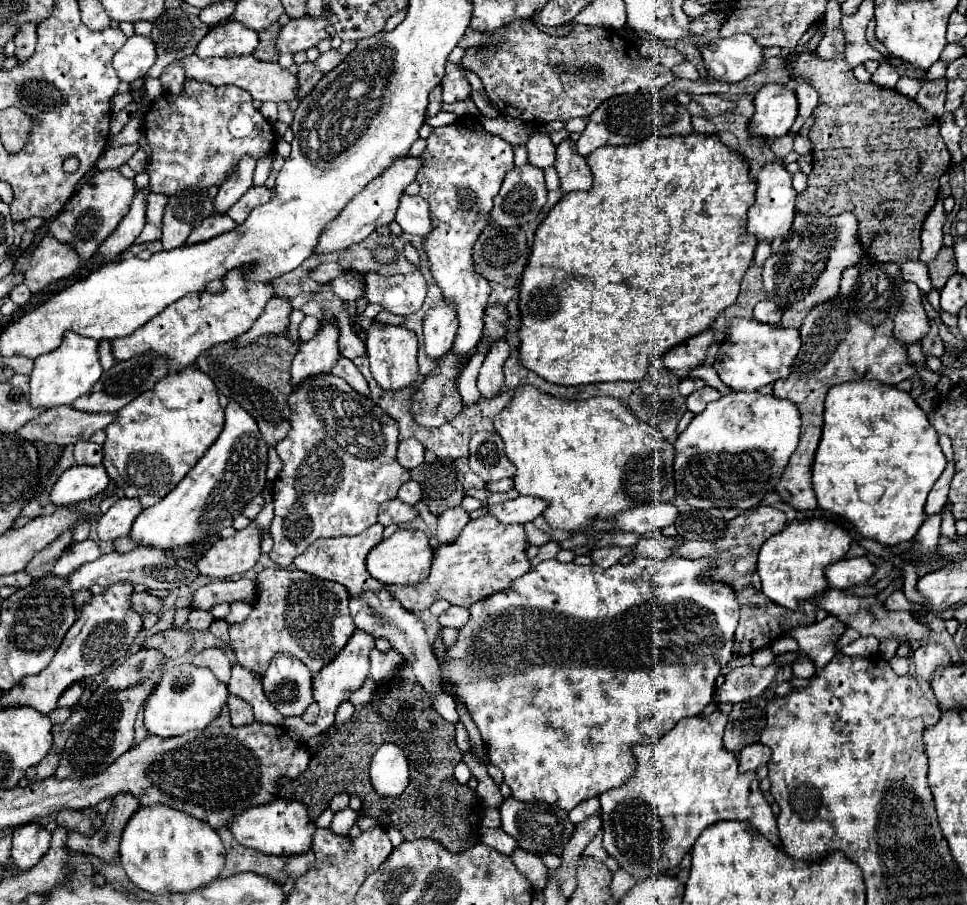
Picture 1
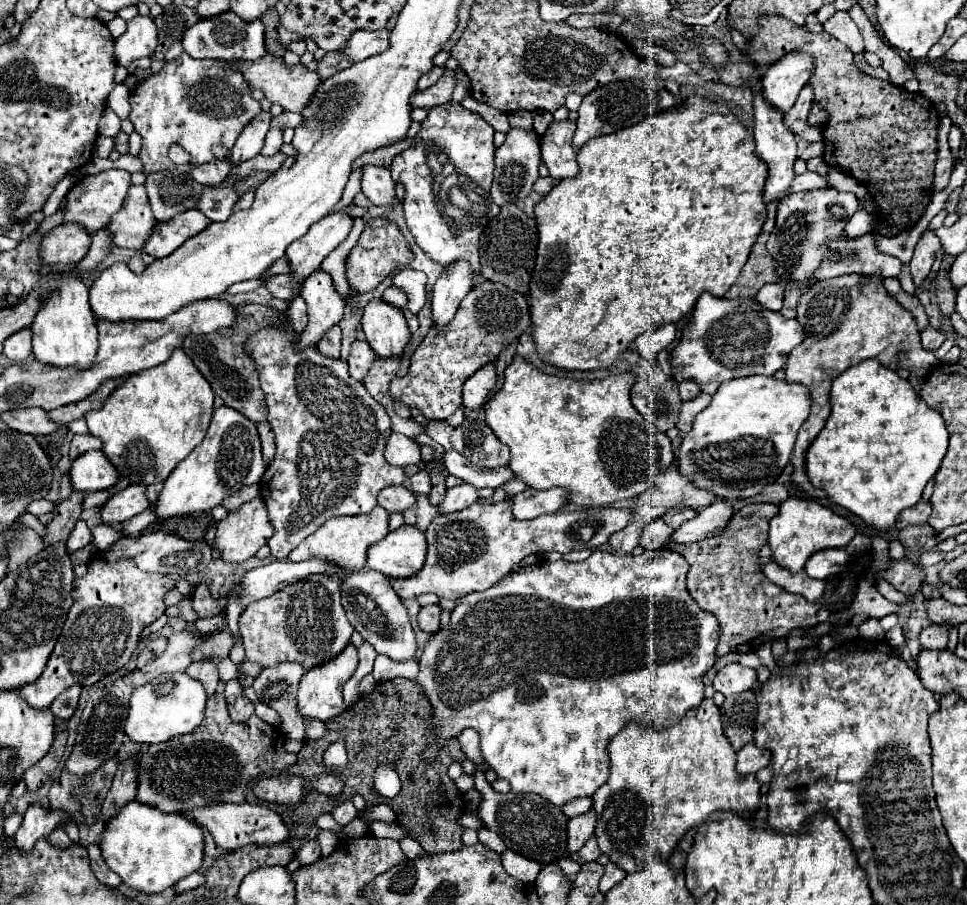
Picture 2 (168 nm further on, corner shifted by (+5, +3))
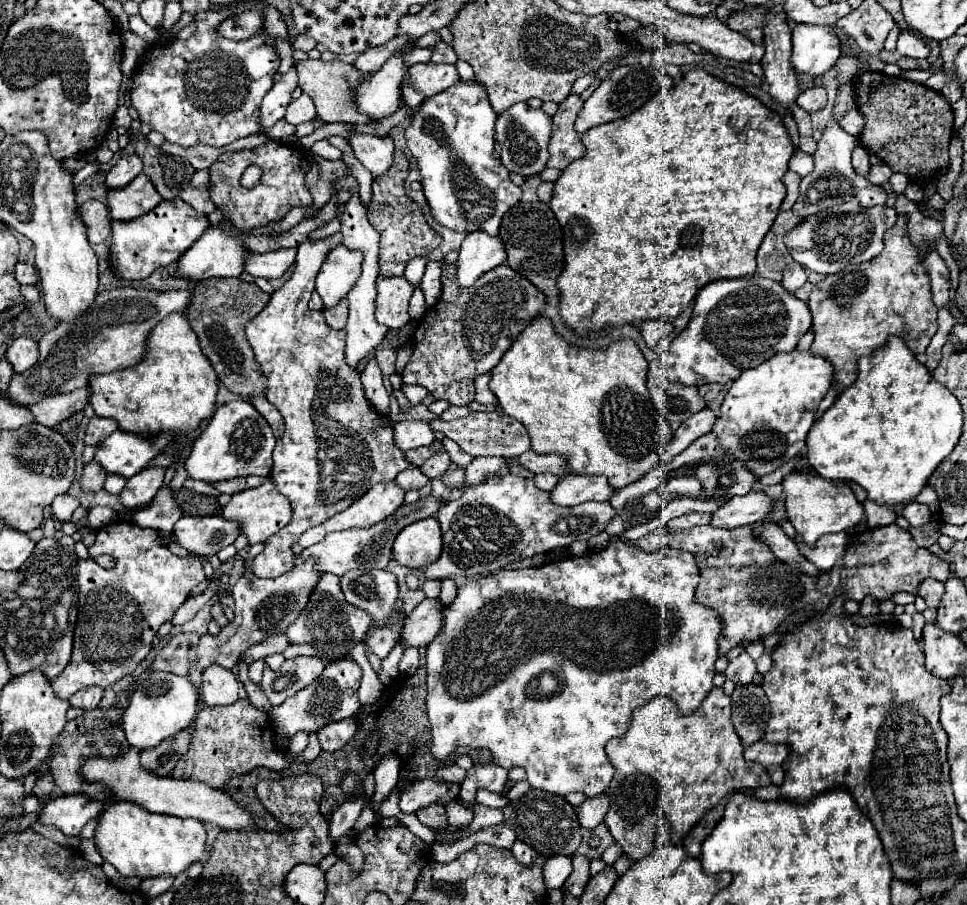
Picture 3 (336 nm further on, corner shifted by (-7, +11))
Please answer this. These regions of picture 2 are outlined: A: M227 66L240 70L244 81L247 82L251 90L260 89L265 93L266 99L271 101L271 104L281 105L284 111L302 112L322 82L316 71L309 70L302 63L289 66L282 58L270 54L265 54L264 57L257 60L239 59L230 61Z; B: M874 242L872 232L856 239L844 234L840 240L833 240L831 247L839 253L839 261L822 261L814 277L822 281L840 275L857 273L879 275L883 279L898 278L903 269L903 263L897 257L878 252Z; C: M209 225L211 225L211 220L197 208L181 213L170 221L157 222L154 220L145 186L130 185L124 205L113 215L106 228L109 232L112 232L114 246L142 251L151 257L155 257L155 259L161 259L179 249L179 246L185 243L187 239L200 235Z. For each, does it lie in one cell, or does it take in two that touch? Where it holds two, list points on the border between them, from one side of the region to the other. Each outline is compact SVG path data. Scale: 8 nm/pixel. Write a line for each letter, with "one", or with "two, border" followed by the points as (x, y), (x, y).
A: one
B: one
C: two, border (158, 222), (141, 247), (141, 250)

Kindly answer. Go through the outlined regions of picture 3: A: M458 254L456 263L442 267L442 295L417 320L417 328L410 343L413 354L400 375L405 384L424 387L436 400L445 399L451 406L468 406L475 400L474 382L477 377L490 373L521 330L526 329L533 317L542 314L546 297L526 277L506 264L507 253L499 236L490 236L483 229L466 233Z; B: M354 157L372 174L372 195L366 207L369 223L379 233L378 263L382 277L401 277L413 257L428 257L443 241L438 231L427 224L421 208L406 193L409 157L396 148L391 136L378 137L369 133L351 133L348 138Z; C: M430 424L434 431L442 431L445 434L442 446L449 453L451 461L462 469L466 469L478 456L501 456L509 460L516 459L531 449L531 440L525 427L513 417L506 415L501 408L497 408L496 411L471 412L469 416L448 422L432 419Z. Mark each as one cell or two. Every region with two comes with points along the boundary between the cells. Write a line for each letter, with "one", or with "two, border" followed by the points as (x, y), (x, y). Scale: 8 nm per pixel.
A: two, border (456, 263), (456, 279), (462, 287), (470, 286), (484, 272), (500, 264), (505, 264)
B: two, border (395, 147), (388, 169), (378, 176), (372, 177)
C: two, border (446, 436), (460, 447), (474, 457)

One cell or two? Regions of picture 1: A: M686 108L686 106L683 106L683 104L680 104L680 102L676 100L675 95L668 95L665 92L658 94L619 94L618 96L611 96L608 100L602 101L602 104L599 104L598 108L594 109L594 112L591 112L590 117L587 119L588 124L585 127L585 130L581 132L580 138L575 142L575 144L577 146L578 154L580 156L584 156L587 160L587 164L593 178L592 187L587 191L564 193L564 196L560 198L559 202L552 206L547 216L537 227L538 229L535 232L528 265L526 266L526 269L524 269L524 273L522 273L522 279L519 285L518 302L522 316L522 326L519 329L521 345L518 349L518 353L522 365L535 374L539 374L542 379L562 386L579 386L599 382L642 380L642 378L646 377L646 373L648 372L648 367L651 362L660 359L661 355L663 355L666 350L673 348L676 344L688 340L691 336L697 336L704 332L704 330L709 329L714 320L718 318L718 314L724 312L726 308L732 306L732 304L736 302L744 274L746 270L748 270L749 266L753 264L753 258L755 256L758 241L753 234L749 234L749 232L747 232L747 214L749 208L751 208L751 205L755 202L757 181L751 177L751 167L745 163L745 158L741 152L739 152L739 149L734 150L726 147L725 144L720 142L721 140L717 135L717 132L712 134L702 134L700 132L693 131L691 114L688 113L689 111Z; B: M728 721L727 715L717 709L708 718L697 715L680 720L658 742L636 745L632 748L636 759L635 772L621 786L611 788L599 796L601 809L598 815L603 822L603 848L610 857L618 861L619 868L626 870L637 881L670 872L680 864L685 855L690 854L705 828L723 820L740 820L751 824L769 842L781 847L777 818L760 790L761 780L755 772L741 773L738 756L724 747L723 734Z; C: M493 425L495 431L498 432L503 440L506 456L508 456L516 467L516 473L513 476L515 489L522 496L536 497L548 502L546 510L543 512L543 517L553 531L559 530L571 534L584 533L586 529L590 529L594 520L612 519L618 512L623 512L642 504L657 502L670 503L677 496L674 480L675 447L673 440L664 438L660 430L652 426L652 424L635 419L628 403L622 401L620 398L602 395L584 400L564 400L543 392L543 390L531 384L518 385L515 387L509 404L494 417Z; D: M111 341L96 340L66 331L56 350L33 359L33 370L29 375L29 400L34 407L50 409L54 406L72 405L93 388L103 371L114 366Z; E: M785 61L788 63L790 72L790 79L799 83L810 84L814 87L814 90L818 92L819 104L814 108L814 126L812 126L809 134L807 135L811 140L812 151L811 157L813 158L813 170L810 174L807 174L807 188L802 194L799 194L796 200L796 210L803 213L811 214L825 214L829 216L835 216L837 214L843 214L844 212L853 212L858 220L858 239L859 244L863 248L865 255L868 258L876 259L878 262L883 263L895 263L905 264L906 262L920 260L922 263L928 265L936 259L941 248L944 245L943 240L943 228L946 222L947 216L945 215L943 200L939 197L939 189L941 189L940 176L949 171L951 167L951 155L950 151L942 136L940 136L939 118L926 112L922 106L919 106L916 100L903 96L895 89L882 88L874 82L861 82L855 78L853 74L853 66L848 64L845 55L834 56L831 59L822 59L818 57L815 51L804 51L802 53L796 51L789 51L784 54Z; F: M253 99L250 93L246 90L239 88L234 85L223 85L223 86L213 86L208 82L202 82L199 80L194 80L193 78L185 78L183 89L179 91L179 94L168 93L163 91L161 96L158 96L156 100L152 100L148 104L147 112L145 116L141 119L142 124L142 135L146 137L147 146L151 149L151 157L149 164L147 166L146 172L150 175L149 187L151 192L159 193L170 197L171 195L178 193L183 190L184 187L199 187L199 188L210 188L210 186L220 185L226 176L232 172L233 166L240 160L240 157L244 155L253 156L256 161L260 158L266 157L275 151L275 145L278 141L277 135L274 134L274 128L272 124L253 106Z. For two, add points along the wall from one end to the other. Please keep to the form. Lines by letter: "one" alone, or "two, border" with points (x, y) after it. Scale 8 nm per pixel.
A: two, border (693, 131), (671, 135), (651, 134), (631, 143), (607, 144), (598, 147), (586, 158)
B: one
C: one
D: two, border (100, 341), (97, 353), (103, 370)
E: two, border (939, 197), (922, 222), (919, 259)
F: one

